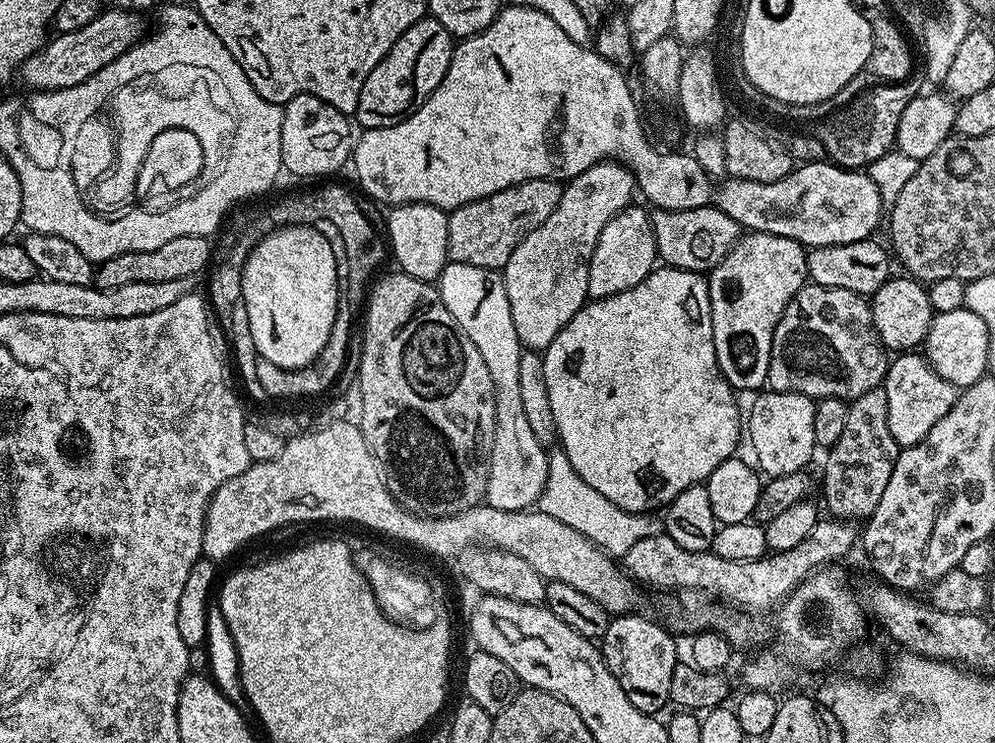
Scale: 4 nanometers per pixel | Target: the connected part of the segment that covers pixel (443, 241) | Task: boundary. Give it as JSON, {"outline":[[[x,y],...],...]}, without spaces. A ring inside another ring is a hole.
{"outline":[[[397,204],[388,216],[388,236],[386,244],[390,249],[390,256],[396,259],[395,267],[419,280],[429,282],[439,281],[440,275],[446,271],[450,261],[448,259],[448,212],[442,208],[435,208],[429,204]]]}

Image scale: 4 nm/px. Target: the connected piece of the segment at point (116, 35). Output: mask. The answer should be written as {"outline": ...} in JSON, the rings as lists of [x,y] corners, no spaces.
{"outline":[[[109,7],[101,11],[94,22],[82,26],[82,30],[53,35],[43,48],[20,65],[18,80],[20,76],[21,82],[32,92],[57,92],[78,86],[145,39],[144,20],[139,12],[123,12],[120,8]]]}

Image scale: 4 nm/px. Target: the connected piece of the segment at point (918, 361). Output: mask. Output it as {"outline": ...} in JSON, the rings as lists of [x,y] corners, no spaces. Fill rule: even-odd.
{"outline":[[[900,354],[889,363],[888,373],[882,385],[886,394],[886,410],[890,422],[890,434],[901,448],[909,448],[926,438],[934,427],[954,406],[958,390],[946,378],[942,378],[920,354]]]}

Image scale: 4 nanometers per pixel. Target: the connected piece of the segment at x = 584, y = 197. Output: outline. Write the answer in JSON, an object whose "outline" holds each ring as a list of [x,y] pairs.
{"outline":[[[614,160],[598,162],[567,181],[558,206],[554,206],[554,214],[518,242],[502,275],[506,298],[510,298],[510,318],[514,318],[514,330],[518,330],[525,349],[548,348],[566,322],[584,307],[589,299],[590,258],[598,234],[602,234],[602,226],[606,226],[610,218],[633,203],[632,195],[637,192],[631,170]]]}

